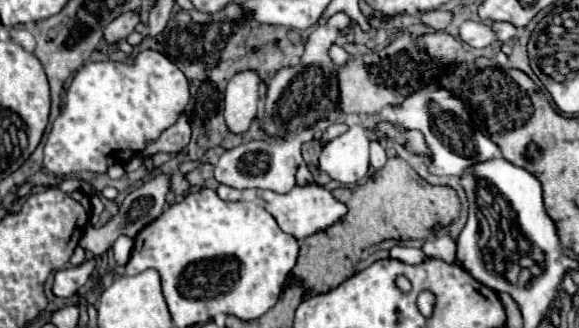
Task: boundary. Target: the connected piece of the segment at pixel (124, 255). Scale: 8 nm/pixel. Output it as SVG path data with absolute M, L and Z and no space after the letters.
M121 235L111 247L114 259L119 265L125 265L129 261L129 255L131 255L131 249L133 249L133 239L127 237L127 235Z

